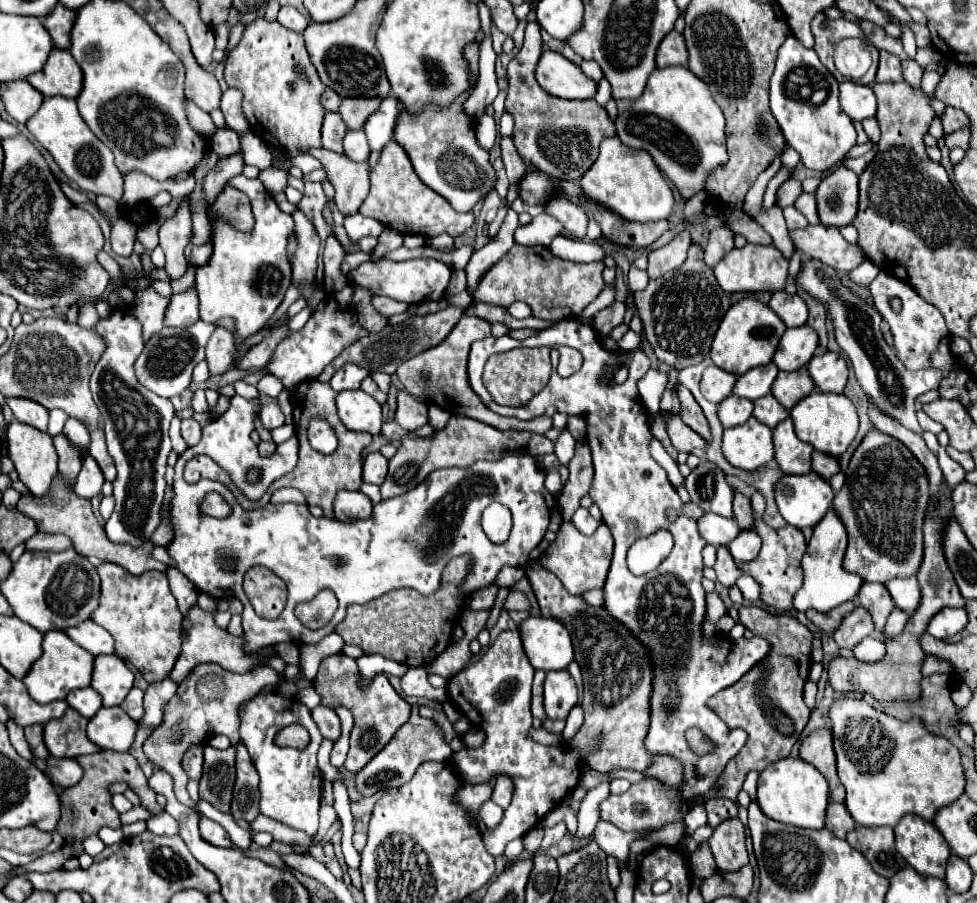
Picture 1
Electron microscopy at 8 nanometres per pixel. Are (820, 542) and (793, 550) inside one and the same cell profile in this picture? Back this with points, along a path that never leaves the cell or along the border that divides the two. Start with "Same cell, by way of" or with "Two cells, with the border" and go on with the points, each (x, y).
Two cells, with the border (794, 612), (793, 596), (803, 585), (804, 572), (801, 562), (805, 555), (807, 544)

